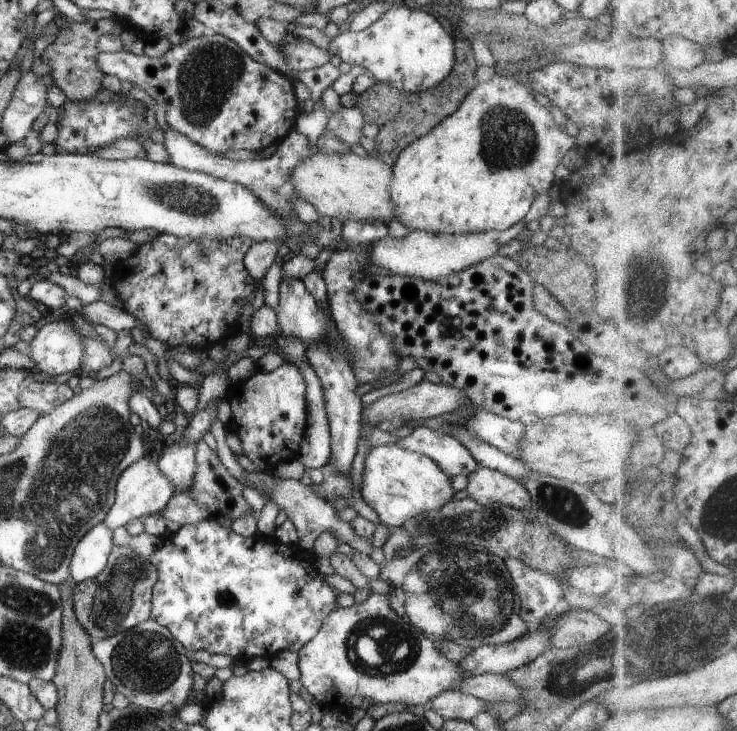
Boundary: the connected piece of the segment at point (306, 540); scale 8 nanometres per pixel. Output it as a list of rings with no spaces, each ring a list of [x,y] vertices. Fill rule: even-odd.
[[[246,470],[247,480],[244,486],[251,487],[258,491],[263,496],[267,496],[266,501],[276,504],[279,510],[284,510],[288,519],[296,527],[299,542],[298,545],[307,551],[312,551],[312,546],[319,534],[323,532],[332,532],[332,536],[336,536],[338,543],[346,542],[352,548],[360,550],[364,554],[371,554],[371,540],[359,535],[356,530],[352,530],[349,522],[340,520],[338,515],[335,515],[335,509],[331,502],[324,498],[318,498],[312,490],[312,485],[306,485],[302,481],[296,479],[283,479],[272,476],[270,473],[263,472],[248,472]]]

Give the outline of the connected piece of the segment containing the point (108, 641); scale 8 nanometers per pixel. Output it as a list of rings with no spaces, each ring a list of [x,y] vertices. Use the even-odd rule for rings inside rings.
[[[146,619],[130,630],[95,641],[91,648],[94,656],[102,662],[113,690],[123,694],[130,704],[158,712],[167,705],[177,710],[192,700],[195,672],[190,665],[189,652],[155,620]]]

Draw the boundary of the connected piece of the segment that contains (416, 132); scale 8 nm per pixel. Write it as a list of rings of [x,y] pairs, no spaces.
[[[456,38],[454,44],[456,52],[454,68],[434,88],[429,88],[424,92],[411,93],[393,88],[388,83],[374,82],[372,87],[356,96],[354,108],[360,109],[366,123],[379,126],[379,132],[375,137],[378,156],[388,166],[394,166],[400,152],[409,144],[426,136],[434,126],[440,124],[444,118],[448,118],[452,112],[456,112],[464,98],[479,83],[475,75],[478,65],[474,60],[471,42]]]

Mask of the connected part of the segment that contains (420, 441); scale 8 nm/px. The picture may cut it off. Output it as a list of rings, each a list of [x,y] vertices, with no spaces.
[[[418,426],[409,436],[400,438],[400,440],[394,444],[396,444],[398,448],[416,451],[417,453],[431,458],[436,464],[438,464],[438,466],[440,466],[440,468],[442,468],[442,472],[446,472],[450,477],[458,474],[468,476],[479,467],[473,454],[456,437],[445,432],[440,432],[438,429]]]

